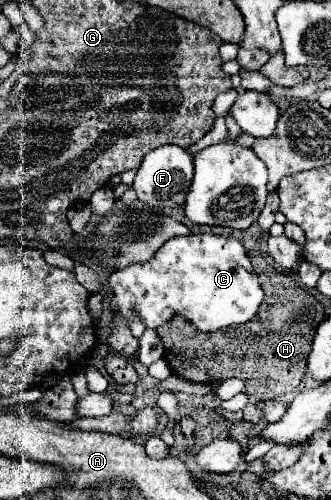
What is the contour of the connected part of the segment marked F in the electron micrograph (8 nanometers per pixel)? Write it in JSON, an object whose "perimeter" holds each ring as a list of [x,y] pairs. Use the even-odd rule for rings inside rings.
{"perimeter":[[[166,144],[166,146],[160,146],[152,152],[148,152],[136,172],[136,178],[134,178],[134,192],[138,196],[138,200],[154,210],[154,212],[166,212],[166,210],[174,210],[174,208],[182,208],[184,206],[184,200],[186,200],[186,192],[190,188],[190,182],[192,182],[192,176],[194,176],[194,162],[192,162],[192,156],[180,148],[180,146],[174,146],[174,144]]]}

